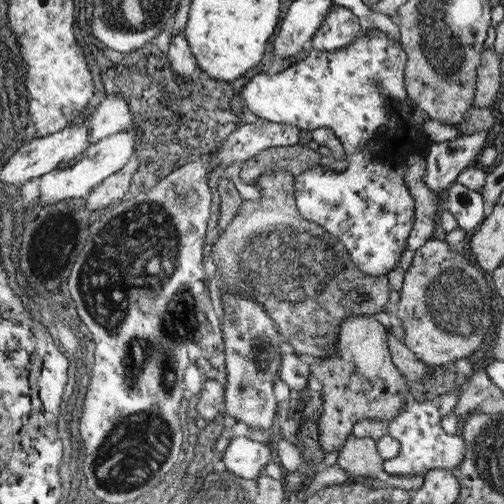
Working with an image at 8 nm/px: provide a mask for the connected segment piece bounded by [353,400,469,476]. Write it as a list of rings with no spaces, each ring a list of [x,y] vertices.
[[[407,400],[407,406],[395,420],[383,420],[383,422],[359,420],[353,426],[353,436],[371,438],[373,442],[377,442],[381,436],[391,436],[393,440],[397,440],[399,454],[383,462],[383,470],[387,474],[423,474],[427,470],[449,470],[455,476],[461,474],[465,452],[469,450],[469,442],[465,442],[463,436],[445,434],[435,404],[415,400]]]

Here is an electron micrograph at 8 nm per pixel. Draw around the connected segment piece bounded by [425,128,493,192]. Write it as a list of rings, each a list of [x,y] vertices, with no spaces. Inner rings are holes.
[[[493,128],[467,136],[461,134],[449,142],[431,142],[425,152],[425,186],[435,192],[445,192],[465,168],[477,164],[491,130]]]

